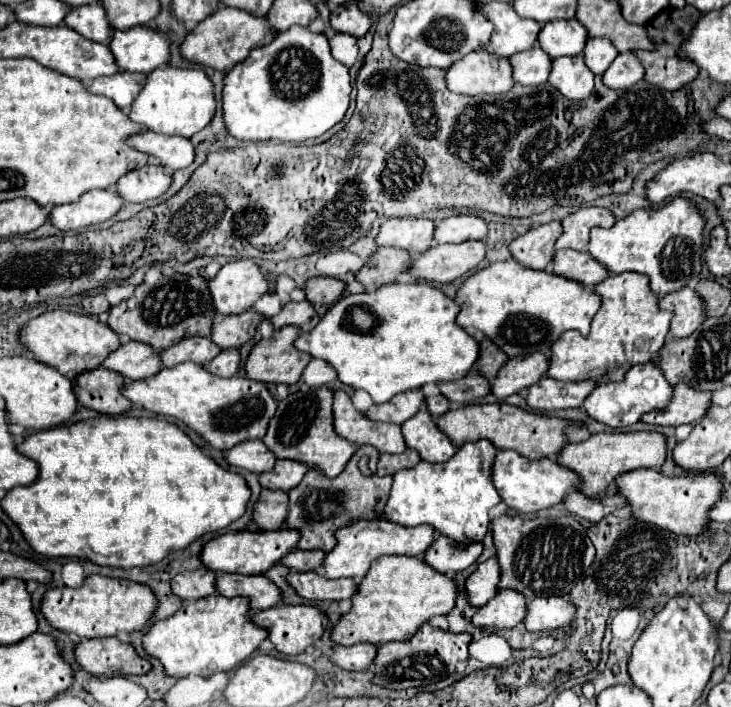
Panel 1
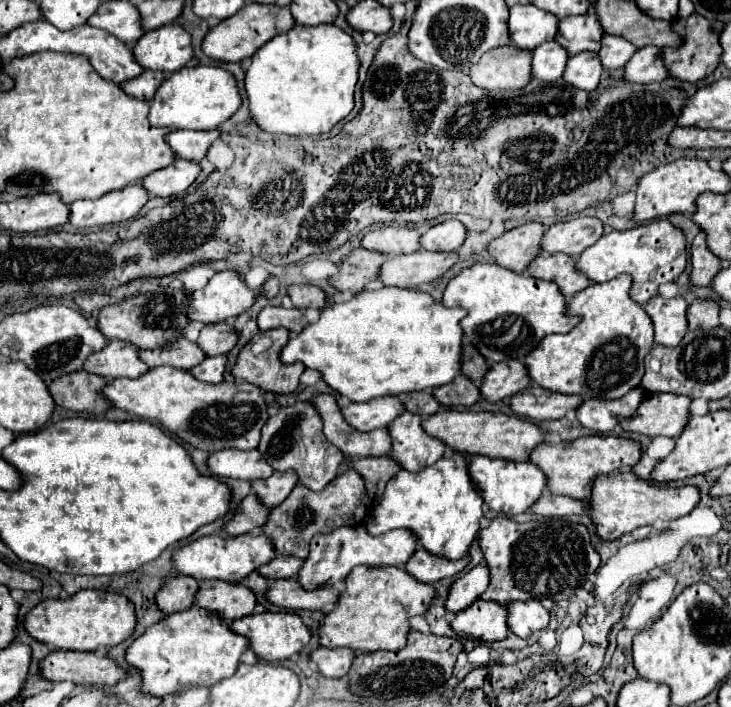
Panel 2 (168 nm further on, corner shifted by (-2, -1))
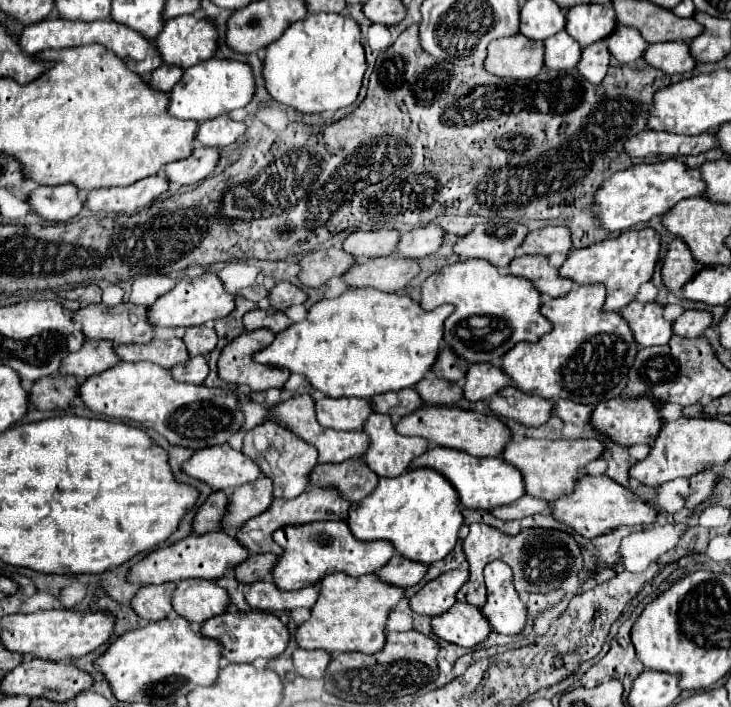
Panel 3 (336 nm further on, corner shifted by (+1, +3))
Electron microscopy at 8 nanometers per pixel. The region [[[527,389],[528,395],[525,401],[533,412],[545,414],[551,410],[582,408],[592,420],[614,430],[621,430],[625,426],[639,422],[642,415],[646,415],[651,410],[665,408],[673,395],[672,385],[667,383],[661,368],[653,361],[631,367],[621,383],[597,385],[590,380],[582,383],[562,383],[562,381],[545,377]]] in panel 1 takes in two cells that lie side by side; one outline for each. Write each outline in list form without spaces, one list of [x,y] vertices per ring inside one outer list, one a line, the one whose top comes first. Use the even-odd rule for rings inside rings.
[[[651,361],[631,367],[621,383],[597,385],[583,401],[581,408],[592,420],[605,424],[614,430],[621,430],[625,426],[639,422],[642,415],[646,415],[651,410],[665,408],[670,403],[672,395],[672,385],[667,383],[659,365]]]
[[[549,377],[541,378],[529,386],[526,404],[536,413],[550,412],[551,410],[566,410],[581,408],[597,384],[590,380],[582,383],[562,383]]]

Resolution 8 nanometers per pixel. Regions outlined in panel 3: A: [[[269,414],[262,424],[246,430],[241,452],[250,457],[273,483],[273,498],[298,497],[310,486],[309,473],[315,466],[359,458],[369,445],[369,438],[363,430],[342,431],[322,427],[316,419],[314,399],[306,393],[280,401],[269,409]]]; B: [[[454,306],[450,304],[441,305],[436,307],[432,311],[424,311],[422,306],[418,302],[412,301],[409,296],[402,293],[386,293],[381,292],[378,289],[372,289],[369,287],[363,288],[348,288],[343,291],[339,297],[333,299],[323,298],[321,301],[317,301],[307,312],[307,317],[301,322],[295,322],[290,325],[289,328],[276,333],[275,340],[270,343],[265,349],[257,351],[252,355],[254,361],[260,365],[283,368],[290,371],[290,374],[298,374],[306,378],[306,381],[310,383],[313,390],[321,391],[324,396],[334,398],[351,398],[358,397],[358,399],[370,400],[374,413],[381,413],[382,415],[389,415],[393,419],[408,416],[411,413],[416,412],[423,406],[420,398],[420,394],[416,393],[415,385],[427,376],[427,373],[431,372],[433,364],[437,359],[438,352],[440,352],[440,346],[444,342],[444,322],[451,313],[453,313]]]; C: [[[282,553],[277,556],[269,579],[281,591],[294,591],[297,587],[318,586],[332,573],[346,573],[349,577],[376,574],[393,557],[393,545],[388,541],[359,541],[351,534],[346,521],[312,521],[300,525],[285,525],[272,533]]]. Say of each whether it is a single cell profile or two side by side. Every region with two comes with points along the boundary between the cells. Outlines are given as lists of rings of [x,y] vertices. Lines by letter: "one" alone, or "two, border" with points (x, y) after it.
A: two, border (265, 420), (271, 419), (283, 425), (311, 444), (317, 452), (317, 464)
B: two, border (414, 388), (405, 387), (395, 391), (387, 391), (373, 395), (369, 399)
C: one

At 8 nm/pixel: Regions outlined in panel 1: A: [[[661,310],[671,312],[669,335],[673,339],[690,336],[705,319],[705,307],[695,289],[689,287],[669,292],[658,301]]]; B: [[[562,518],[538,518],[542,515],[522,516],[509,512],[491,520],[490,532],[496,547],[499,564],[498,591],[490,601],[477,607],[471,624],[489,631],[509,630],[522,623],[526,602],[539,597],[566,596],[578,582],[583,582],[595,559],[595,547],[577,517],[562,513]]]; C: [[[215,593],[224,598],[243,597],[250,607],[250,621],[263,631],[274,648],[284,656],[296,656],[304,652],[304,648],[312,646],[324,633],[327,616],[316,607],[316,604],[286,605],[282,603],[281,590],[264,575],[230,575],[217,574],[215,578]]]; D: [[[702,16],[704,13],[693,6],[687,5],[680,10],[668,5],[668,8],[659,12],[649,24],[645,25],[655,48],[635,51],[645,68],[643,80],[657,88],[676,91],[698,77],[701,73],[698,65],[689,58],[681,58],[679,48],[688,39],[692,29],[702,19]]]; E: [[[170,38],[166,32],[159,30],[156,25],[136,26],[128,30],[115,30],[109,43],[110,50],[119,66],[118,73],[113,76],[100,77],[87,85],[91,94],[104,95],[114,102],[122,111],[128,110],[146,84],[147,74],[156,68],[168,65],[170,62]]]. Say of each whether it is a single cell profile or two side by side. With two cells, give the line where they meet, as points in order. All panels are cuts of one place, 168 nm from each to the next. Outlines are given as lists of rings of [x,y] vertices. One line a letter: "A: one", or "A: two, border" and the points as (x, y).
A: one
B: two, border (498, 590), (509, 588), (518, 591), (526, 601)
C: two, border (281, 603), (266, 609), (251, 613)
D: one
E: two, border (119, 71), (142, 72), (146, 75)

